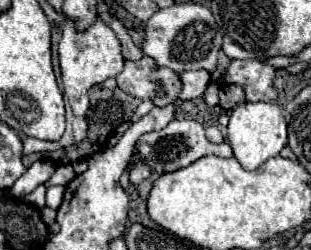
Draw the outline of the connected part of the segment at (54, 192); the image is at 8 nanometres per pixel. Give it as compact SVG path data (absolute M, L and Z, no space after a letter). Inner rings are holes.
M50 186L46 192L46 206L56 210L62 204L62 198L64 198L64 186Z

